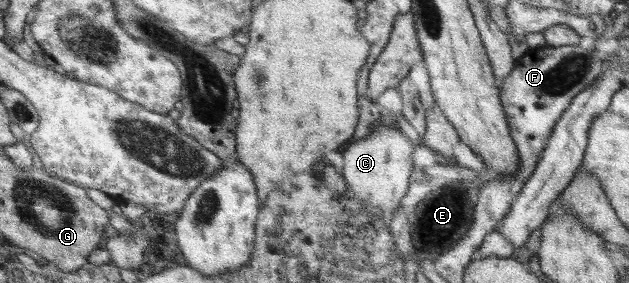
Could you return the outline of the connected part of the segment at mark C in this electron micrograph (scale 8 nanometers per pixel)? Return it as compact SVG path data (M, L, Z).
M388 120L374 125L378 127L370 131L368 137L352 141L352 144L342 151L344 163L341 173L352 196L360 197L360 200L364 200L364 207L380 211L384 219L391 220L408 191L409 178L414 171L415 147L406 140L400 129L396 125L390 125Z

